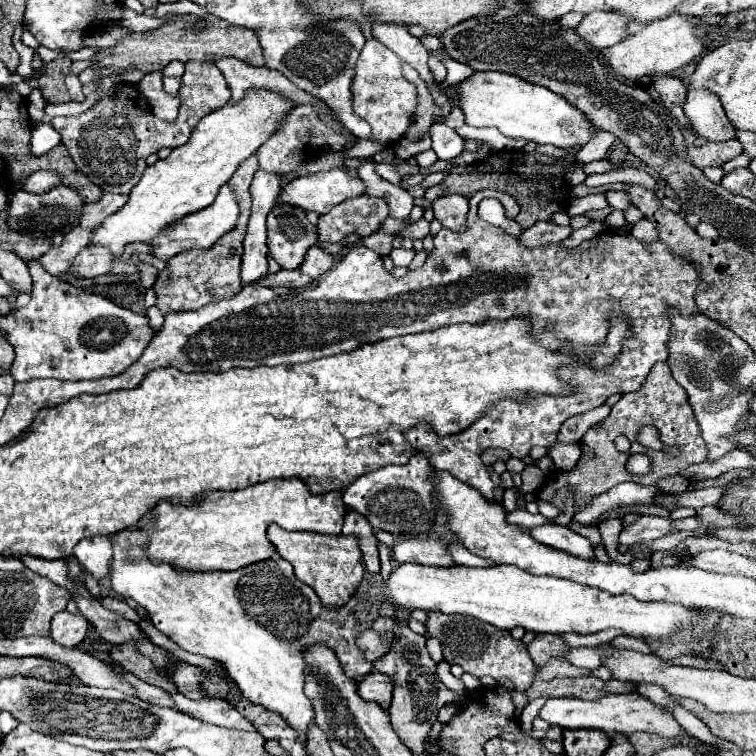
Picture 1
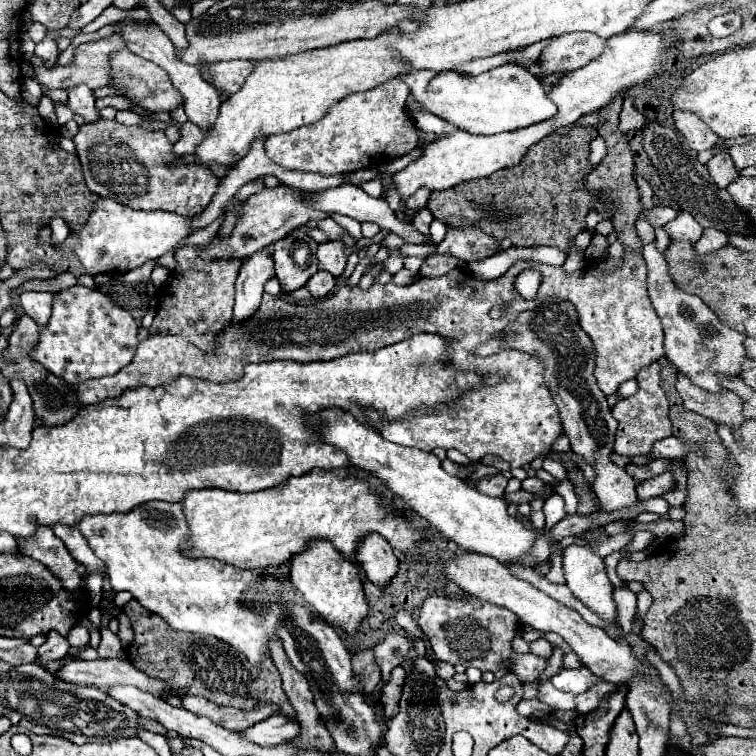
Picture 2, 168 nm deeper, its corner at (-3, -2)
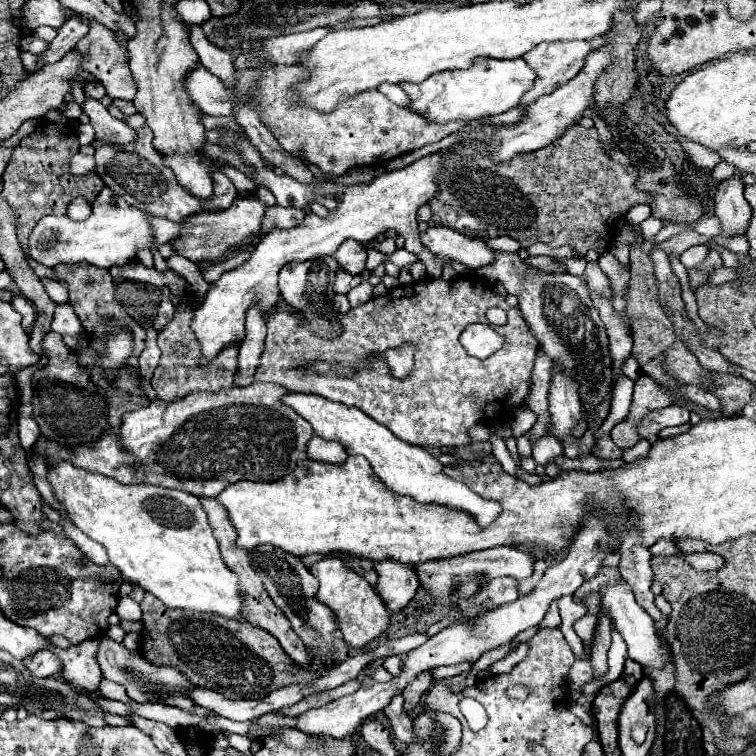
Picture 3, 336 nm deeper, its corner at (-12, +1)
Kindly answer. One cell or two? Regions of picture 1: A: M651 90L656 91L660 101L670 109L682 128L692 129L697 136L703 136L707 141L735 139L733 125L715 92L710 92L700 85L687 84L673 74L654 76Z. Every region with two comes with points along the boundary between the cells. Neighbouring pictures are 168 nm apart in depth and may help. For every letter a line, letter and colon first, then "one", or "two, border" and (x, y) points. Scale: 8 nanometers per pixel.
A: two, border (686, 83), (682, 110), (690, 127)

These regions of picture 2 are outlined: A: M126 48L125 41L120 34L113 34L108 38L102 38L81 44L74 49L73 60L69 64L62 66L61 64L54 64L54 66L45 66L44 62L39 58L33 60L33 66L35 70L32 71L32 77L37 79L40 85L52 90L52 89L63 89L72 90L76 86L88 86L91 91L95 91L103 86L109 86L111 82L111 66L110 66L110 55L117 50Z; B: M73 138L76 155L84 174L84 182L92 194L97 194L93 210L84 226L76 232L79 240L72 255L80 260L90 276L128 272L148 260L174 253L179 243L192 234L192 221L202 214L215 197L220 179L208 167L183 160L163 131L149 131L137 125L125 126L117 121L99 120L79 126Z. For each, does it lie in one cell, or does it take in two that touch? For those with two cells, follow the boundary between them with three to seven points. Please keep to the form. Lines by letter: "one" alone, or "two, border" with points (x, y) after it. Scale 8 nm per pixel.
A: one
B: two, border (98, 197), (110, 197), (139, 210), (171, 211), (194, 218)

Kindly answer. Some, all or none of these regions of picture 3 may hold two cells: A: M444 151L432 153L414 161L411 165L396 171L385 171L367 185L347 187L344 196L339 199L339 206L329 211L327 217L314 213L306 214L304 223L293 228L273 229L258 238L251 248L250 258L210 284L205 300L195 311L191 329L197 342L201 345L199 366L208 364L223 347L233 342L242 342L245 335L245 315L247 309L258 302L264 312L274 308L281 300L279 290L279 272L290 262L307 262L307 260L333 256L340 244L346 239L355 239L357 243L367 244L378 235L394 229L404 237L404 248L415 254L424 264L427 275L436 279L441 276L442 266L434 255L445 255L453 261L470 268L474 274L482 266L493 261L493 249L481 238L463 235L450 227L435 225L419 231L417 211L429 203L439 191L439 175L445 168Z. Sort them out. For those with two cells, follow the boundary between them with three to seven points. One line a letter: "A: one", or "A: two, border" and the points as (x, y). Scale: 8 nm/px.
A: two, border (419, 231), (416, 234), (419, 241), (433, 255)

